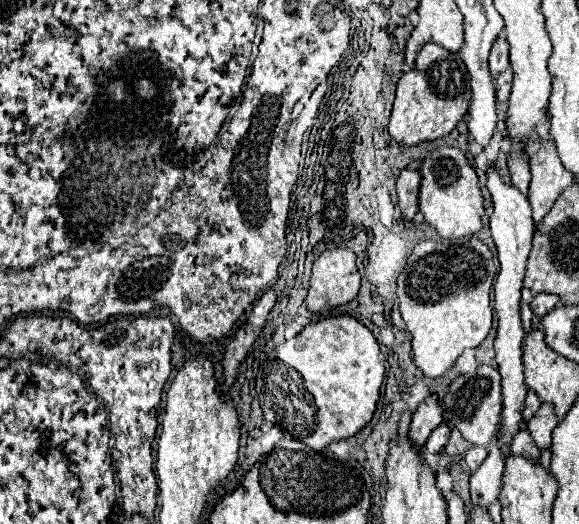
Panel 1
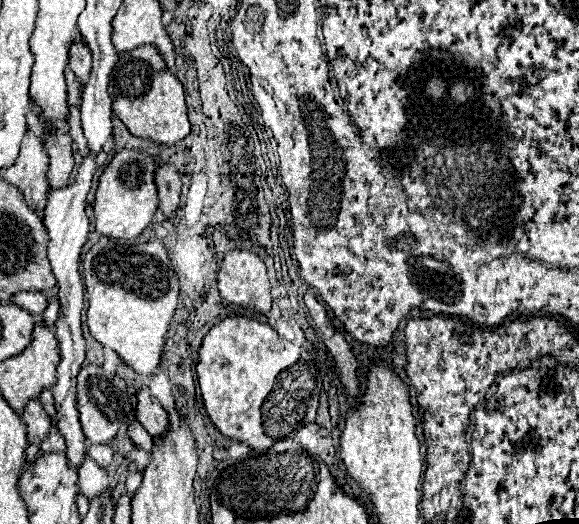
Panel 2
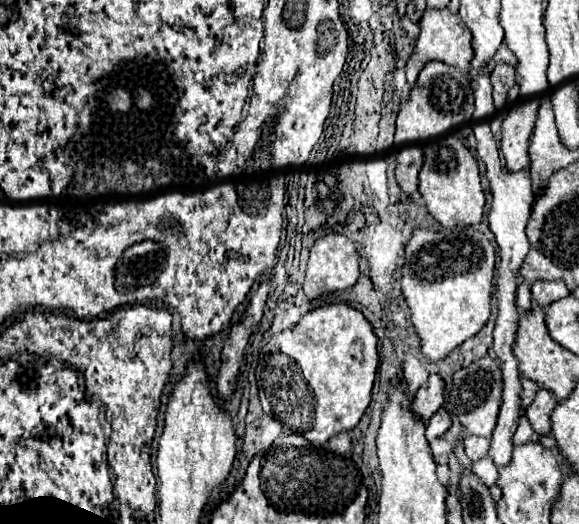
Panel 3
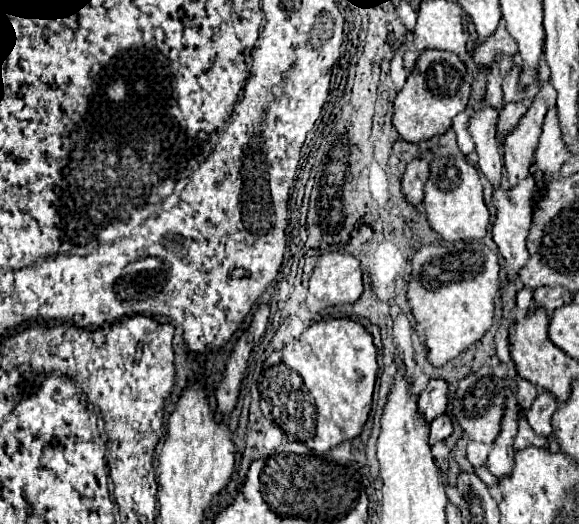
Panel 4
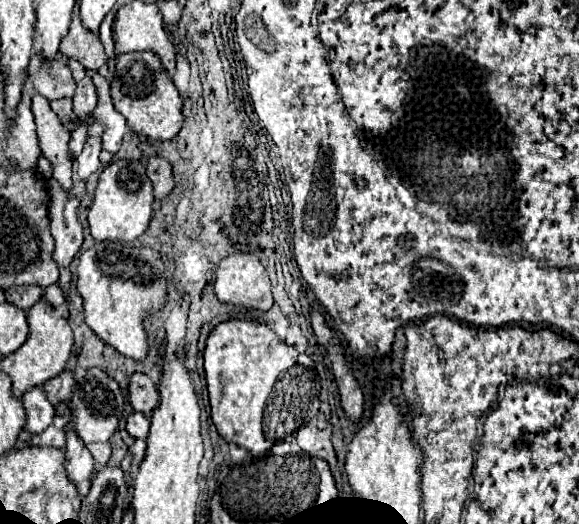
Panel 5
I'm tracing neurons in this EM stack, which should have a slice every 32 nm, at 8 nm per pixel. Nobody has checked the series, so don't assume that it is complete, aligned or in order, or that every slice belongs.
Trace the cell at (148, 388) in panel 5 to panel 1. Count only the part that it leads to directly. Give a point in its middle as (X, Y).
(428, 416)

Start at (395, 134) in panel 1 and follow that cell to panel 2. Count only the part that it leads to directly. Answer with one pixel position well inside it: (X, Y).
(150, 102)

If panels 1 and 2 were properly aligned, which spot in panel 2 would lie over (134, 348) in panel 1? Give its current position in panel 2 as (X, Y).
(444, 348)

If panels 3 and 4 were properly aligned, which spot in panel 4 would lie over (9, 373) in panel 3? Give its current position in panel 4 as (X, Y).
(11, 381)

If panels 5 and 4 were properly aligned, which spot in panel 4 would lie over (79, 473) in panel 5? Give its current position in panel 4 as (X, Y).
(499, 473)

